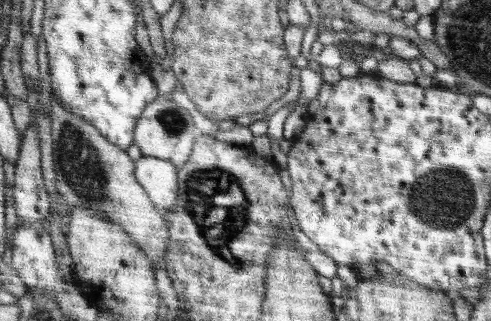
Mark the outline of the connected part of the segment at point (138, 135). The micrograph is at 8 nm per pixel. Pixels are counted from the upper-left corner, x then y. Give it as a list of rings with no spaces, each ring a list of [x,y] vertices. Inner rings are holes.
[[[162,95],[143,111],[134,132],[134,144],[145,156],[154,156],[161,160],[168,160],[172,164],[182,167],[194,151],[194,122],[192,116],[180,108],[176,102],[166,100]]]

